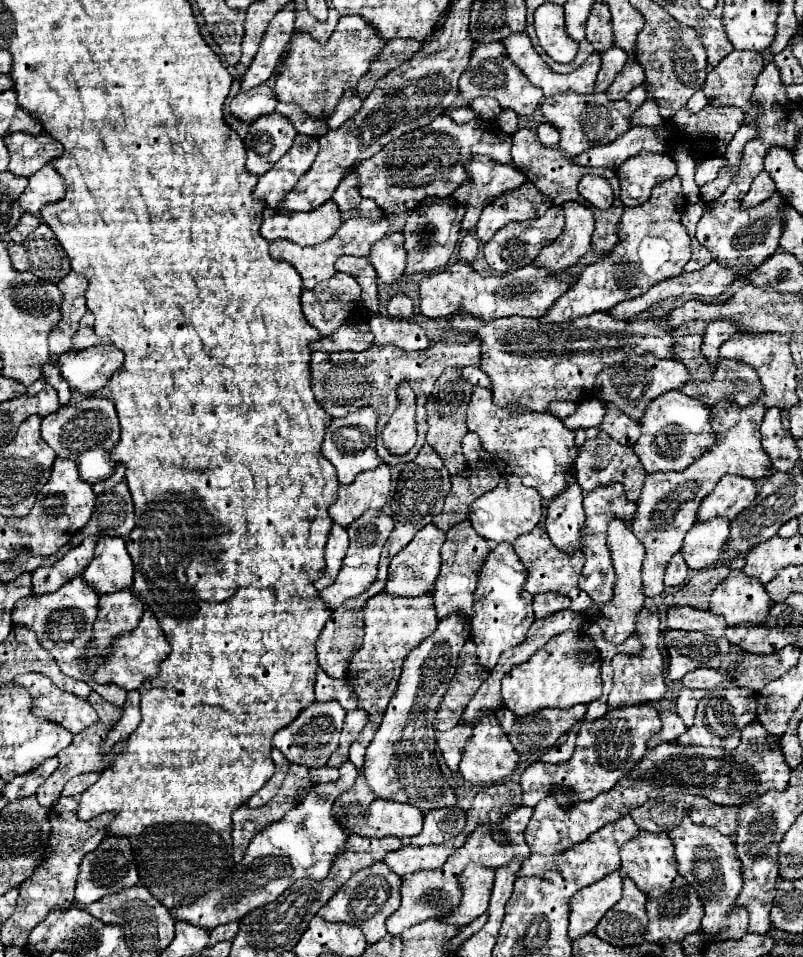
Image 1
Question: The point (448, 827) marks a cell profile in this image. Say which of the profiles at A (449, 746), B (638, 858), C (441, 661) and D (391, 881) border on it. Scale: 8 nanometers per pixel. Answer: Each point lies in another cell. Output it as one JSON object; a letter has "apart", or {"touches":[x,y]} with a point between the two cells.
{"A":"apart","B":"apart","C":{"touches":[441,807]},"D":"apart"}

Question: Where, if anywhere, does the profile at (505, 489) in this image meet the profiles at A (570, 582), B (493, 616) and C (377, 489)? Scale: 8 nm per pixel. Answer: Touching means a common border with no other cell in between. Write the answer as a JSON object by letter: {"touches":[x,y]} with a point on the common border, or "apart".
{"A":{"touches":[525,532]},"B":{"touches":[503,542]},"C":"apart"}

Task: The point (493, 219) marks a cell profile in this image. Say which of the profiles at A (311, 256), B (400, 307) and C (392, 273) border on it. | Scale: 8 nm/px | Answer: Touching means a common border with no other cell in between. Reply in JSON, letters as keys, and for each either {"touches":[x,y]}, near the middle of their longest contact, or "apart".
{"A":"apart","B":"apart","C":"apart"}

